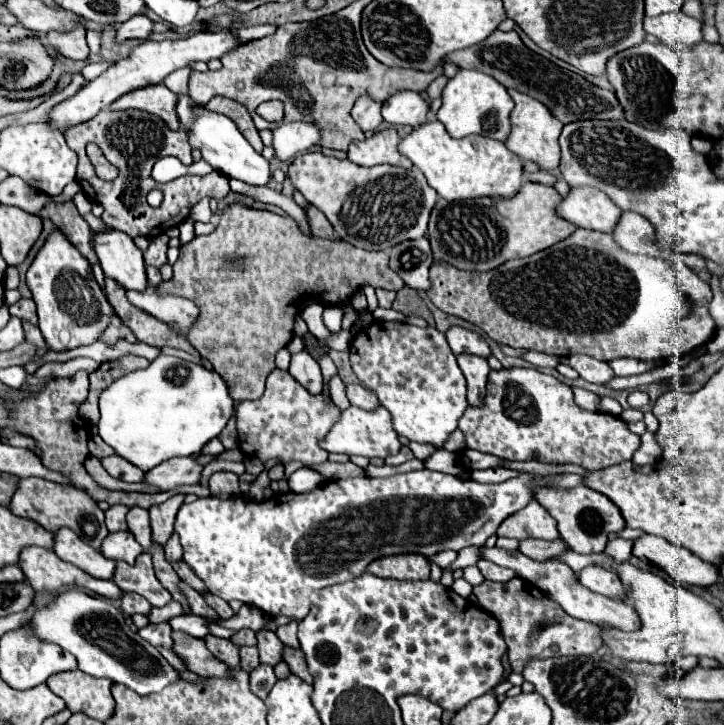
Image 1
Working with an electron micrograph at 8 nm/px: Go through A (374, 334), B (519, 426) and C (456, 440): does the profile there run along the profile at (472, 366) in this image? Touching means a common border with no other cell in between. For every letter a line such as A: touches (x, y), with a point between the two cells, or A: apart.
A: touches (464, 379)
B: touches (483, 393)
C: apart

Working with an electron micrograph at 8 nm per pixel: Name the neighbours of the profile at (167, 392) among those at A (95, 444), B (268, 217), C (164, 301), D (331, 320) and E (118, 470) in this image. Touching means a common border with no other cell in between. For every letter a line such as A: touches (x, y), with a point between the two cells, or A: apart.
A: touches (106, 442)
B: touches (227, 382)
C: apart
D: apart
E: touches (129, 462)

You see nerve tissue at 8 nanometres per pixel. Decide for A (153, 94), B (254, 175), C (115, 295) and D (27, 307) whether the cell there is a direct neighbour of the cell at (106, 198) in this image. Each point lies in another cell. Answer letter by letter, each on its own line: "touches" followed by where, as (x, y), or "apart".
A: touches (147, 112)
B: touches (186, 137)
C: apart
D: apart

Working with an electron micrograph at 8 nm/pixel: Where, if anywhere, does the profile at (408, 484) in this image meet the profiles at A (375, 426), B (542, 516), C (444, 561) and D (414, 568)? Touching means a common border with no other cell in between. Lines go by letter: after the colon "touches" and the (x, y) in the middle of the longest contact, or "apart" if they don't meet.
A: apart
B: touches (513, 513)
C: touches (443, 550)
D: touches (397, 554)

